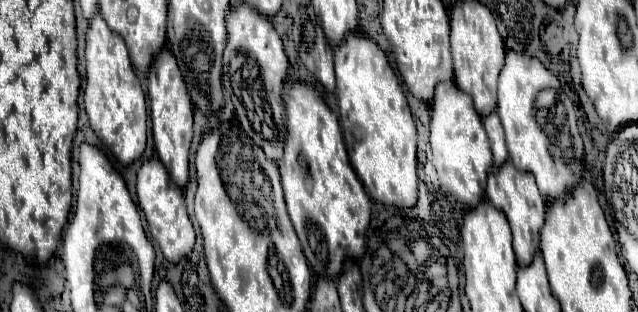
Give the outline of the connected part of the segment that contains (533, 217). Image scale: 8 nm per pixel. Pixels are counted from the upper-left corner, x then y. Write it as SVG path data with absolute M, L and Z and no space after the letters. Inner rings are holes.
M507 160L503 166L499 166L497 170L489 172L487 178L487 200L505 212L511 230L513 230L513 250L517 256L517 264L525 266L533 260L533 254L539 248L539 228L543 226L543 216L545 216L545 200L535 184L535 176L531 176L529 172L519 172L511 160Z

